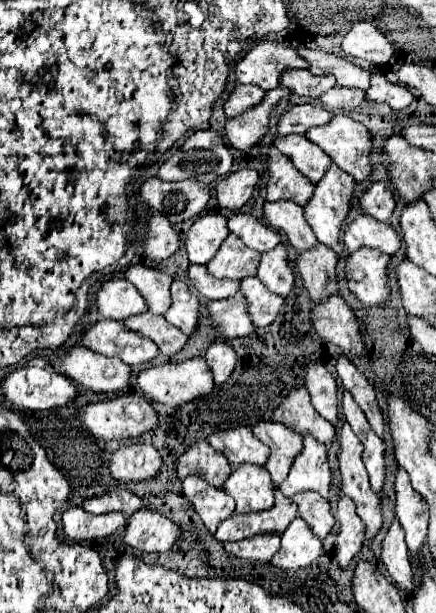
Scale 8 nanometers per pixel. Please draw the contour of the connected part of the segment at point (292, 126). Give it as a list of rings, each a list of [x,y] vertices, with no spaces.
[[[288,104],[278,118],[278,134],[306,134],[306,128],[322,126],[330,122],[332,114],[326,108],[314,104]]]

